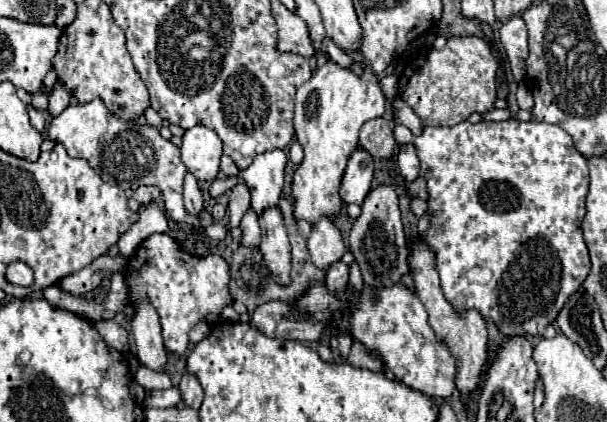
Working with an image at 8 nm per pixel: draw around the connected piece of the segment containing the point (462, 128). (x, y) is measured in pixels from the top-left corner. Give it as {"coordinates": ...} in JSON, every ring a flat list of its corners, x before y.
{"coordinates":[[393,120,393,130,397,138,407,138,415,146,415,152,421,160,421,176,427,180,427,192,429,192,429,214,431,214,431,226,427,230,425,242,435,254,435,268,441,278,441,290,447,298,447,302,453,306,453,310,459,314,463,310,477,310,483,318,491,320,497,330,503,336,541,336,551,324,563,304,569,300,573,292,579,290,583,280,589,274,589,260,585,256,585,242,583,232,579,230,579,222,585,214,585,196,587,196,587,160,575,150,571,136,561,128,545,122,519,122,519,120,507,120,507,122,461,122,457,126,427,126,423,128,421,136,413,136,409,128,405,128,399,120]]}

